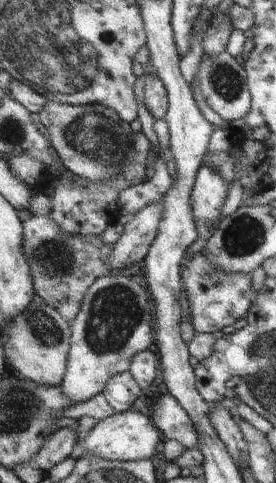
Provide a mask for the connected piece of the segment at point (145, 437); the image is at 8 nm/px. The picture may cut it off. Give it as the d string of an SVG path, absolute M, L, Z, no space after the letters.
M123 412L115 414L107 420L101 420L85 438L77 438L69 460L85 460L89 456L95 456L99 460L109 460L109 462L141 462L141 460L151 460L155 454L155 446L159 444L159 430L155 432L155 424L151 418L143 416L143 412Z

